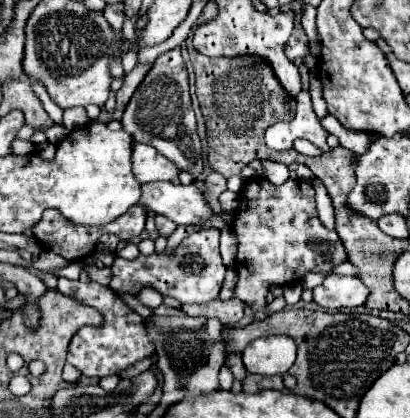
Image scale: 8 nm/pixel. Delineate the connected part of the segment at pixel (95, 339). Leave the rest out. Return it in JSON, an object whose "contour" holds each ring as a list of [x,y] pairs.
{"contour":[[[58,278],[58,292],[62,292],[64,296],[70,296],[86,306],[92,306],[92,298],[94,298],[94,308],[104,314],[102,328],[80,328],[74,334],[70,348],[68,348],[68,362],[72,366],[76,366],[84,376],[104,378],[104,376],[116,374],[122,368],[128,368],[130,364],[154,354],[154,342],[148,338],[144,318],[140,314],[136,314],[128,304],[124,310],[124,300],[120,300],[120,296],[116,292],[112,292],[108,286],[102,286],[96,282],[84,284],[80,280]]]}

